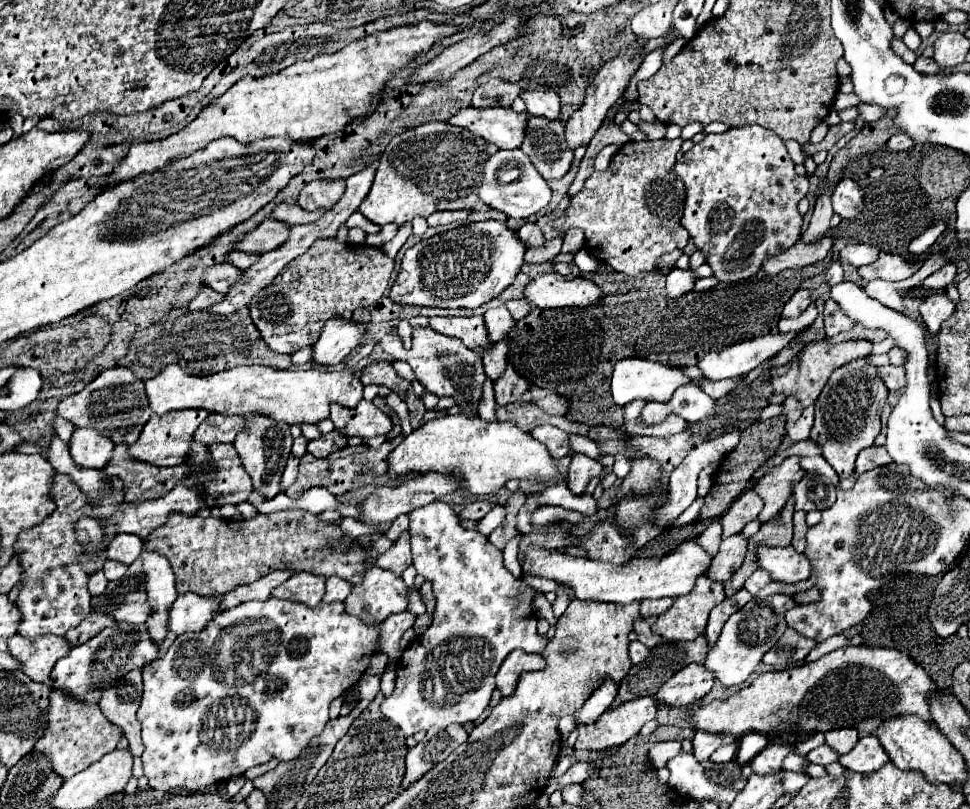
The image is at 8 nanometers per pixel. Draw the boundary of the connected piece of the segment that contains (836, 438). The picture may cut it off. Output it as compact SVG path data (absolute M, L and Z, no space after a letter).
M865 358L837 368L827 380L823 392L815 402L815 424L811 428L811 440L821 446L823 458L835 468L839 478L853 474L857 454L863 448L873 446L875 438L879 436L881 410L887 402L887 396L889 390L877 374L877 366L867 364Z

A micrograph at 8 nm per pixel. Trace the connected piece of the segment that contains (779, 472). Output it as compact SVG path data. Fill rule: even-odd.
M799 456L785 458L779 466L769 468L755 484L755 492L763 498L765 506L761 514L757 516L761 522L771 520L771 516L777 516L783 508L783 504L789 500L793 484L803 478L805 470L799 466Z

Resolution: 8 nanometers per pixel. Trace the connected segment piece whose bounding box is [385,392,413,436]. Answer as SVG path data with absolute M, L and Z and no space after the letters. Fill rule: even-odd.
M391 392L389 396L385 396L385 404L399 416L401 428L403 428L403 436L409 436L409 434L413 432L413 428L411 428L411 424L409 424L409 410L407 410L407 404L405 404L395 392Z

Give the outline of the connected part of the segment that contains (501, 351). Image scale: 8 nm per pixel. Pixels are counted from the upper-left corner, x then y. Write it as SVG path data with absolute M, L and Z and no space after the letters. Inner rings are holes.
M501 340L497 344L491 344L491 348L483 354L483 364L485 364L485 374L491 382L497 380L505 372L507 366L507 340Z

